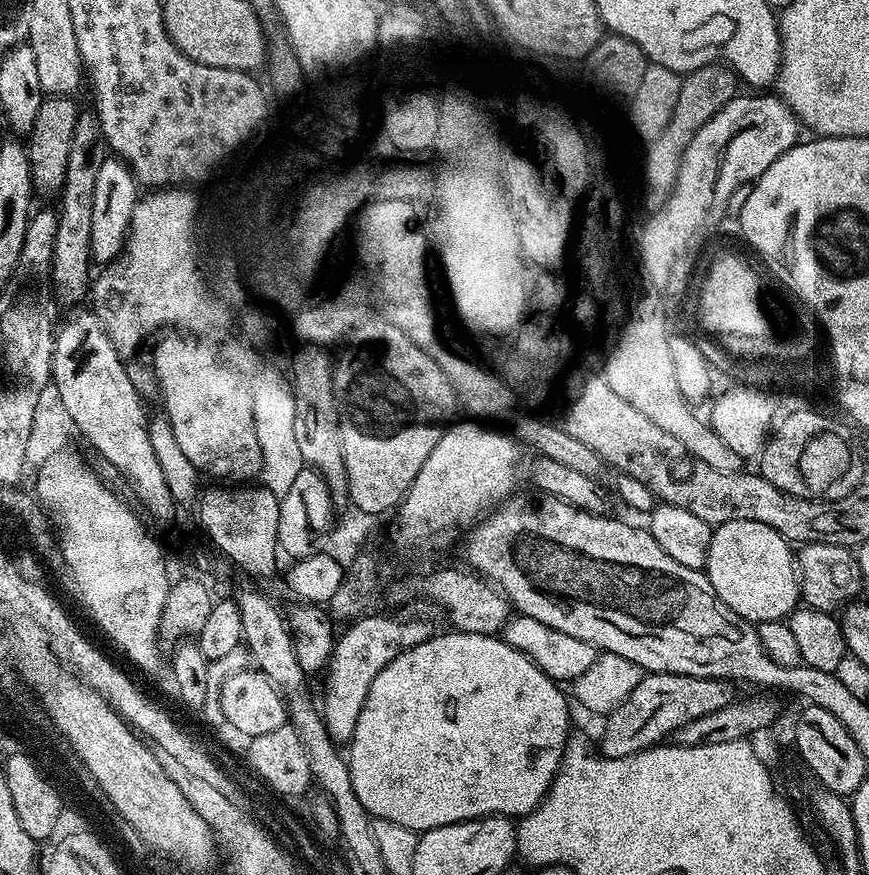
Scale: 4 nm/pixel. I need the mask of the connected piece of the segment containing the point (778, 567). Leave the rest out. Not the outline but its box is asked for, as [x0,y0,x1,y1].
[706,522,801,626]

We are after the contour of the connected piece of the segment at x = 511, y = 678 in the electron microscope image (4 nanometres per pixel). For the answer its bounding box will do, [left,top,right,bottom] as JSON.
[346,630,568,834]

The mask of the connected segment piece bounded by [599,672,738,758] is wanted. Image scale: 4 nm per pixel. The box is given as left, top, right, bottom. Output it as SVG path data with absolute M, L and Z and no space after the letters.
M654 672L646 674L638 686L634 686L628 699L618 706L606 720L608 729L604 732L604 741L601 742L599 751L610 758L622 758L635 752L645 752L647 748L660 746L664 740L671 737L677 730L686 726L688 722L694 722L696 718L702 718L704 714L710 714L714 710L722 710L727 704L737 699L733 685L727 680L707 680L706 678L694 678L682 674L666 674L665 672Z

